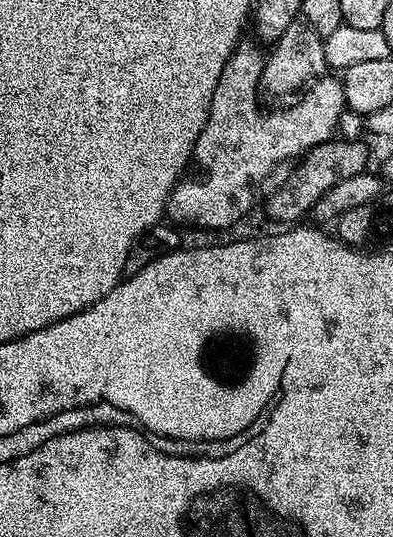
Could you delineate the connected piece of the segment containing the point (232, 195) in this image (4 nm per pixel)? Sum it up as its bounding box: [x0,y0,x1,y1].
[165,41,345,229]

